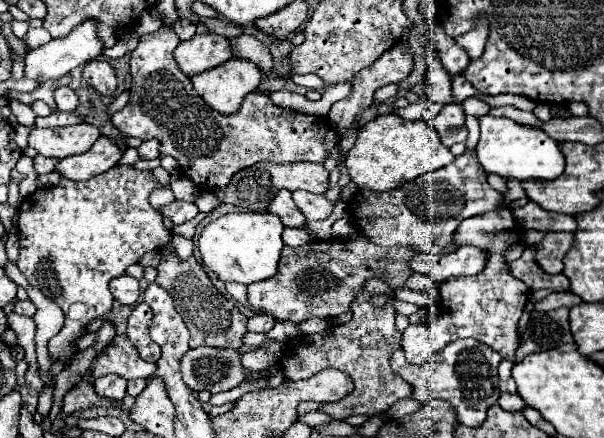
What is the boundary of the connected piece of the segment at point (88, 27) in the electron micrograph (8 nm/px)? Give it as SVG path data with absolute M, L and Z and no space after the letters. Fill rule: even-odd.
M93 18L83 20L81 24L77 24L65 38L55 38L47 44L43 44L37 50L29 50L27 58L25 58L25 76L33 78L33 80L55 80L61 78L63 74L71 72L73 68L85 64L87 60L95 60L103 54L103 40L97 34L99 26Z

